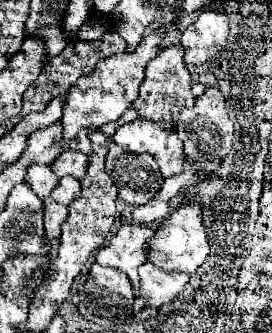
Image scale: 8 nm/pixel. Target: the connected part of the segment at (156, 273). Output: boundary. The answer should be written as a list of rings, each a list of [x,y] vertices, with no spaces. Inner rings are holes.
[[[144,262],[138,268],[140,274],[140,292],[138,296],[148,304],[148,306],[162,306],[180,294],[180,290],[188,282],[188,274],[182,272],[164,272],[156,268],[152,262]]]

